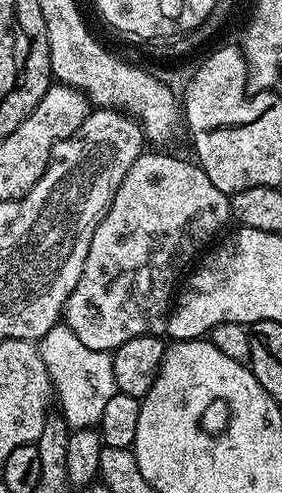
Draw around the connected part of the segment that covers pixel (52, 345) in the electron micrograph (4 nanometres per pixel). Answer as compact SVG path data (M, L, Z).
M64 324L52 327L44 337L37 339L36 345L40 352L40 360L44 360L44 368L48 368L48 376L53 391L57 394L57 401L59 398L62 404L60 414L61 417L65 418L66 425L70 427L71 431L97 427L100 416L104 416L104 407L108 405L108 400L112 400L112 396L119 393L116 376L114 375L113 353L96 348L87 348L76 337L76 332L72 332L72 328L68 328Z

